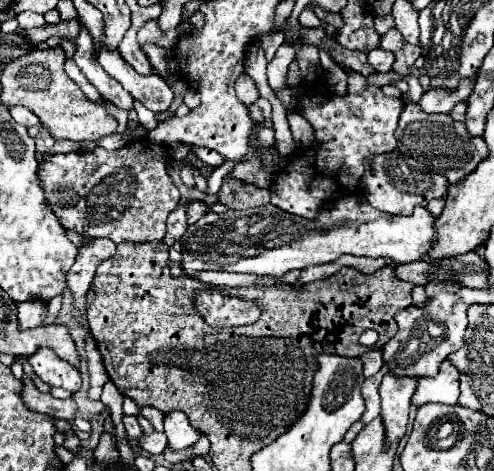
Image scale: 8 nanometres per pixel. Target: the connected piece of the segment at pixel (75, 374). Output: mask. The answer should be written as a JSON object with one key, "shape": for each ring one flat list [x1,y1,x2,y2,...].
{"shape":[[41,348,33,356,29,356,29,364,35,374,49,386,61,386,69,392,77,392,81,388,81,374,75,366,61,360,53,350]]}

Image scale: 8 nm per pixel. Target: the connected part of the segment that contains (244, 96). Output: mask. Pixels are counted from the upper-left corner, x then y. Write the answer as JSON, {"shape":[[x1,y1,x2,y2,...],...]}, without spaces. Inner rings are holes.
{"shape":[[241,74,235,82,235,92,237,92,237,98,245,104,245,106,251,106,257,102,259,98,259,90,253,82,253,78,249,74]]}

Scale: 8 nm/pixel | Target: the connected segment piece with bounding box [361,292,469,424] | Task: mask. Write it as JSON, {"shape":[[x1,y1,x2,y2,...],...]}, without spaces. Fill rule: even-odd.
{"shape":[[441,292,435,298,431,298,431,302,425,308,409,306,395,314,399,332,383,348,385,364,375,376,365,378,361,388,361,394,365,398,365,414,361,416,363,424,369,424,373,418,379,416,379,384,385,372,393,372,395,376,435,376,439,372,441,360,445,360,449,354,461,348,467,328,467,308,469,306,457,294]]}

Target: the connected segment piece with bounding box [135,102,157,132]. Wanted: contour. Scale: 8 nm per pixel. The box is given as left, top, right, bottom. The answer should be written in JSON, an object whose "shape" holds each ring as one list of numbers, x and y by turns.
{"shape":[[135,102,135,110,137,110,139,122,141,122,141,126,145,128,145,132,151,132,151,130,157,126,157,122,155,122,155,114,149,112,143,104,137,104,137,102]]}

